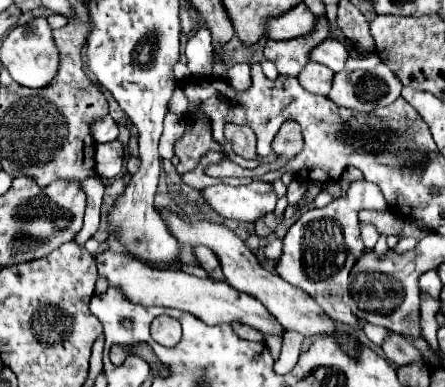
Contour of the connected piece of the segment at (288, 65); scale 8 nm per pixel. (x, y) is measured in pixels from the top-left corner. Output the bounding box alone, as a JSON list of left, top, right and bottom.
[265,17,329,75]

